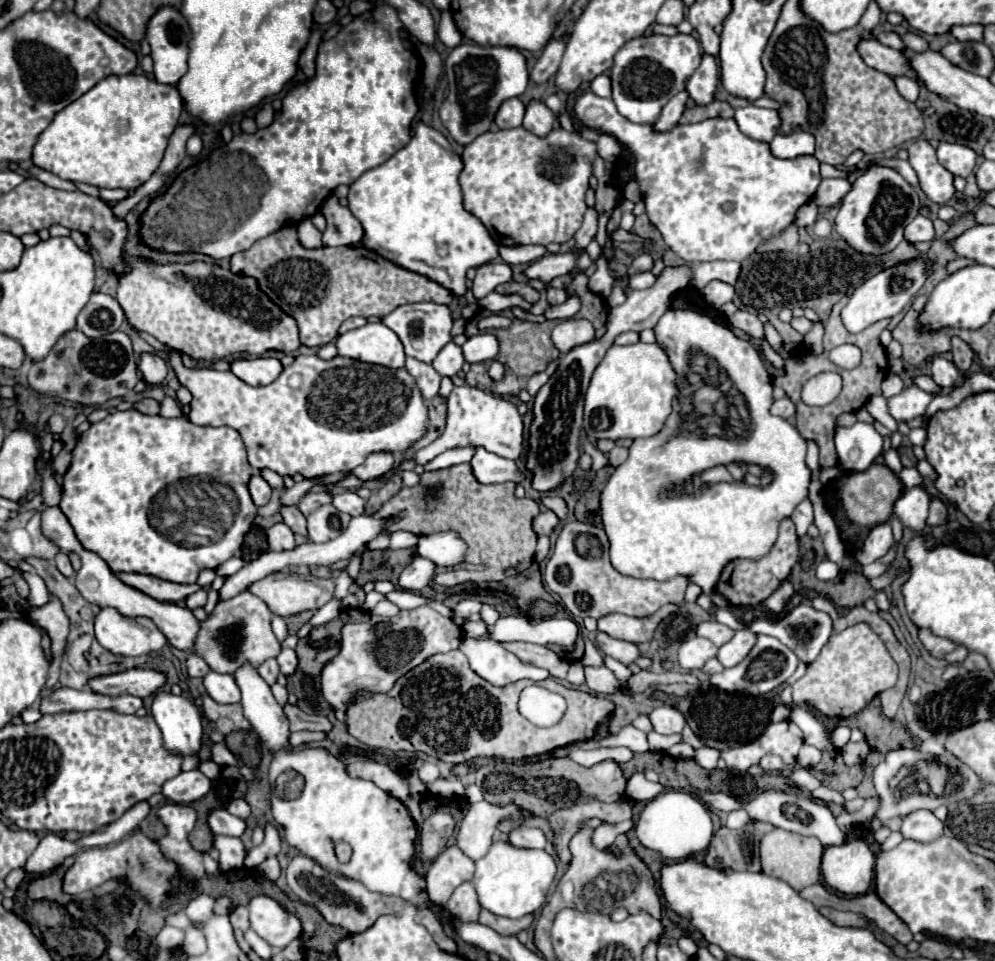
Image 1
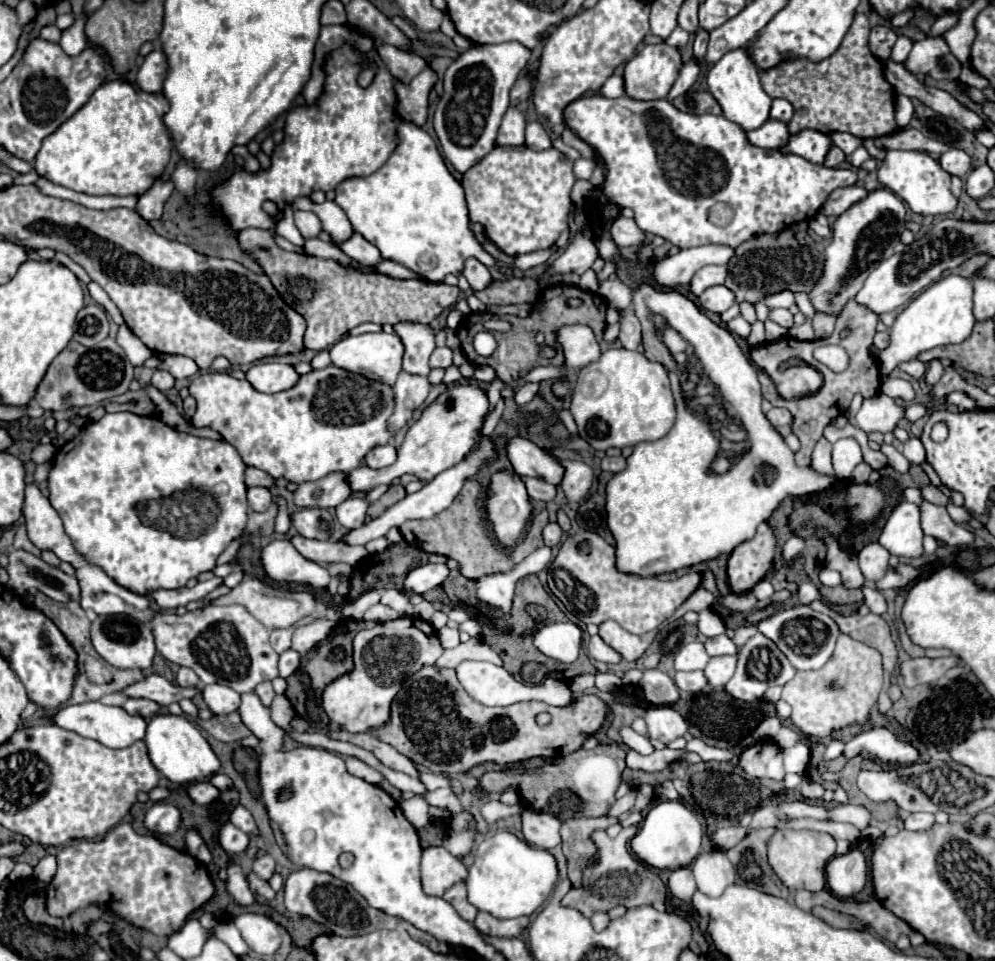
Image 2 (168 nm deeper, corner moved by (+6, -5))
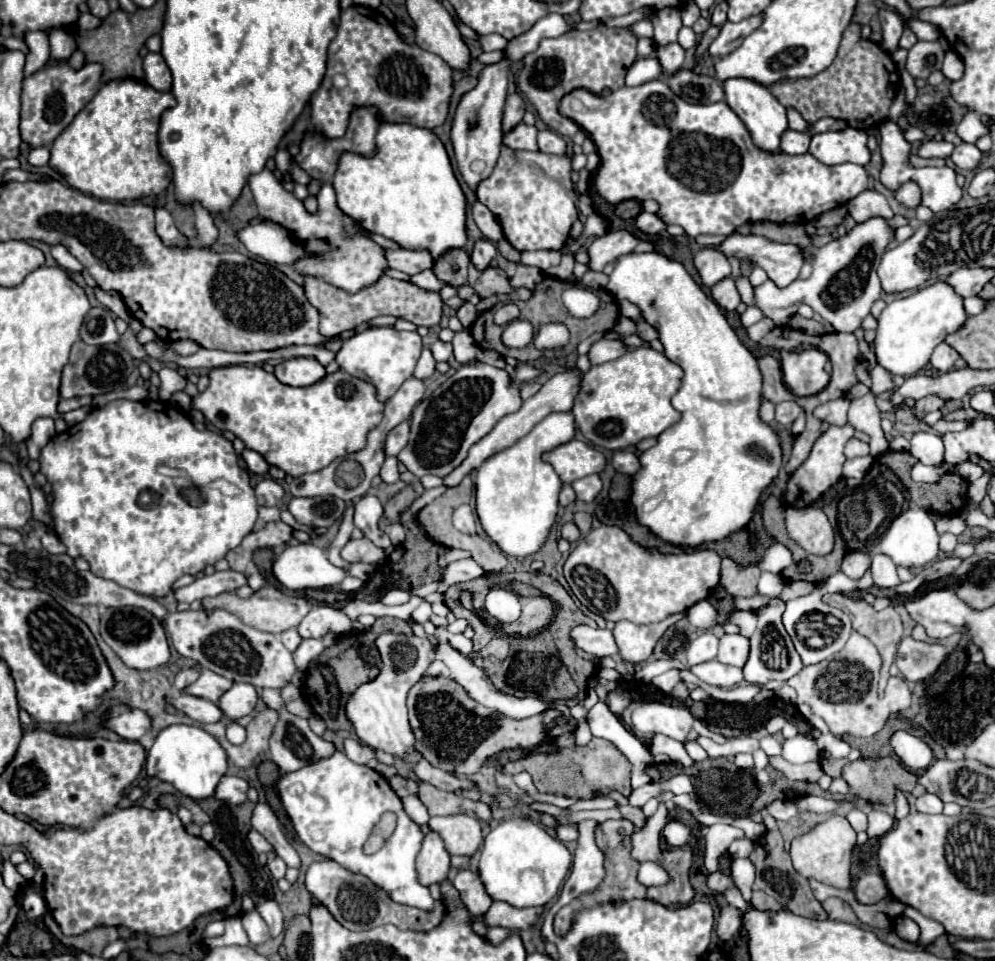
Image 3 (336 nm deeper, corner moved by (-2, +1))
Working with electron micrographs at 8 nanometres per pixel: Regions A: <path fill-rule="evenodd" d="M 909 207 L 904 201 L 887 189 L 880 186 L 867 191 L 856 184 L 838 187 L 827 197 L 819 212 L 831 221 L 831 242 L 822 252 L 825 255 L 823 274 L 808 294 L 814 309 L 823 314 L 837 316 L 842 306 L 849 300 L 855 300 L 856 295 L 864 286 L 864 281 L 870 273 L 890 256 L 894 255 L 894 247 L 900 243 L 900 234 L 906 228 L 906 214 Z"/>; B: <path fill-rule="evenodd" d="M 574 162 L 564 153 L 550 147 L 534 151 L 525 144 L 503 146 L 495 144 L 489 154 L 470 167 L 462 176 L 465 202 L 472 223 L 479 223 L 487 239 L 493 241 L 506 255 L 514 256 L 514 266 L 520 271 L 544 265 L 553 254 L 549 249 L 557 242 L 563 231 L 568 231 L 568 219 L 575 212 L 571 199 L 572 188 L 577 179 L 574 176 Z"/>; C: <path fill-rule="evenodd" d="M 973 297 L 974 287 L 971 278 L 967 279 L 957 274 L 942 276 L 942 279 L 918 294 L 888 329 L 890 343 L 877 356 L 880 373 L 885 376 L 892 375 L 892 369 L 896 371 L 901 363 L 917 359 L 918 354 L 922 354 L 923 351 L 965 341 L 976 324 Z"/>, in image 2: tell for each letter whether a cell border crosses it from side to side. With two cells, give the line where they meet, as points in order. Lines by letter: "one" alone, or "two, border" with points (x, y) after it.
A: two, border (867, 191), (864, 197), (854, 202), (837, 217), (831, 219)
B: two, border (548, 249), (531, 250), (514, 256)
C: one

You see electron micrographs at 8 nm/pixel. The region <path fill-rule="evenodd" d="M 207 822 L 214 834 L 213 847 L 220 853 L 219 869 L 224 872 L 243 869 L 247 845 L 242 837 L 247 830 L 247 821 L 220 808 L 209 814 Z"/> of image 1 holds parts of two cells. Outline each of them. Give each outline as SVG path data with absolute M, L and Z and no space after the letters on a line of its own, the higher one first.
M226 808L214 809L207 820L214 835L221 834L225 837L243 837L247 830L247 821L233 816Z
M214 835L213 847L220 853L219 869L231 872L245 867L247 845L241 837Z

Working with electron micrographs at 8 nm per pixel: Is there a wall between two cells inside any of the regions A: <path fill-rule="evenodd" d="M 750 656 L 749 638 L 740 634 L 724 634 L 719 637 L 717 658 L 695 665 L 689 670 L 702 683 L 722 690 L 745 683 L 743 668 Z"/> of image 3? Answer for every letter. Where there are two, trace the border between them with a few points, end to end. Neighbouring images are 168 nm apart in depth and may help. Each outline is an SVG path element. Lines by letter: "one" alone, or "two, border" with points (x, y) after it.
A: two, border (716, 660), (738, 666), (742, 669)

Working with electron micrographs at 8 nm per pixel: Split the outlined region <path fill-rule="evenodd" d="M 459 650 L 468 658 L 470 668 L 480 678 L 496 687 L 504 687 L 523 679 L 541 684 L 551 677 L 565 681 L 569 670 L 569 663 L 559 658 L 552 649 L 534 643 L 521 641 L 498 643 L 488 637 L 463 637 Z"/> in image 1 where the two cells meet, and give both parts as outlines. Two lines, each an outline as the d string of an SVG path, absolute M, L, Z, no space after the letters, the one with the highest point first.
M463 637L459 650L468 658L470 668L492 686L504 687L523 679L542 684L551 678L545 669L523 664L501 643L488 637Z
M521 641L501 643L501 645L507 652L517 656L523 664L543 668L552 678L566 680L569 663L559 658L558 654L547 646Z

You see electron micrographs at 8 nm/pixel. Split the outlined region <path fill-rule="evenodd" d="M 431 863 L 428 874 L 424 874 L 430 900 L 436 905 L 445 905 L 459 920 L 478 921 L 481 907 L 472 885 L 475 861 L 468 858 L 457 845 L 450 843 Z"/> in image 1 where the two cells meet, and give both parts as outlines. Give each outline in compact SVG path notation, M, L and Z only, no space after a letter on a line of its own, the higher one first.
M454 843L431 861L428 874L424 874L430 900L436 905L445 905L457 886L472 881L475 861L468 858Z
M472 881L463 882L457 886L445 904L445 908L451 910L459 920L478 921L481 907Z

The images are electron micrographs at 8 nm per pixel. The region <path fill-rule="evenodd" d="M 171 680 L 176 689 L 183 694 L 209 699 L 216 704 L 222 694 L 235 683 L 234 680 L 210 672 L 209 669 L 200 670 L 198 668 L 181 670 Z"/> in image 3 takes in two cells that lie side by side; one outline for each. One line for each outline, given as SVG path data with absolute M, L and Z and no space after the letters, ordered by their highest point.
M190 668L177 672L171 680L173 680L173 684L178 691L184 692L185 687L194 684L198 680L199 675L200 669Z
M203 669L200 670L198 680L194 684L186 686L183 694L209 699L218 704L219 698L227 689L231 688L233 683L235 683L234 680L219 676L218 673L210 672L209 669Z

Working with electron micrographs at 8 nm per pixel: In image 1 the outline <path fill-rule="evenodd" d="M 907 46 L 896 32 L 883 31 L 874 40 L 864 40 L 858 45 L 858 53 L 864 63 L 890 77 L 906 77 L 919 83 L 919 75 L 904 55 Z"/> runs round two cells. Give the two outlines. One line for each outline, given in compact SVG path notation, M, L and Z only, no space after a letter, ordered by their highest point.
M883 31L877 34L875 39L877 39L877 41L879 41L881 44L885 44L889 48L898 49L900 51L907 50L907 46L902 41L900 35L896 32Z
M874 39L860 42L858 53L860 53L864 63L873 70L888 74L890 77L910 78L910 80L920 84L919 75L912 68L904 51L889 48Z

